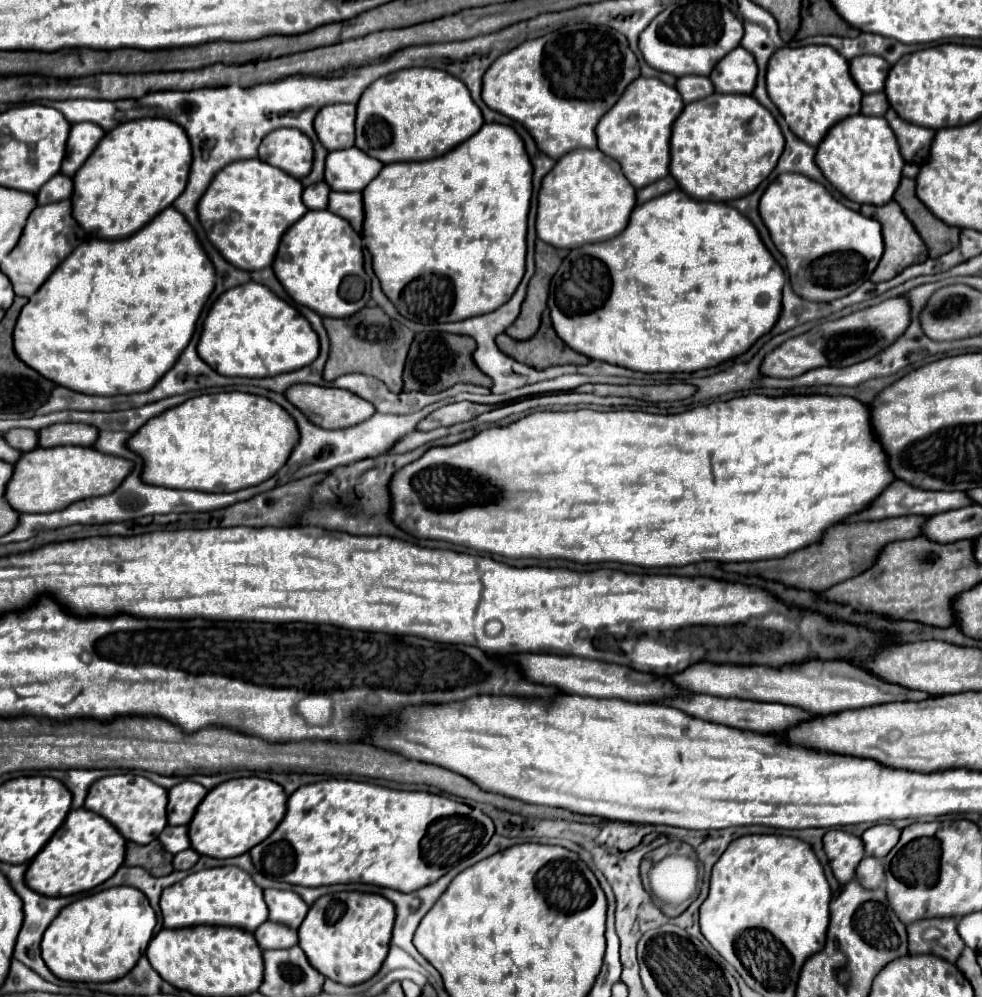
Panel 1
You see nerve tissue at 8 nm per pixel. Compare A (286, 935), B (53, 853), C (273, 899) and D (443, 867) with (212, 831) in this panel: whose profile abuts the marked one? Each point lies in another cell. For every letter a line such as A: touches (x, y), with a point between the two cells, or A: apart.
A: apart
B: apart
C: apart
D: touches (274, 828)

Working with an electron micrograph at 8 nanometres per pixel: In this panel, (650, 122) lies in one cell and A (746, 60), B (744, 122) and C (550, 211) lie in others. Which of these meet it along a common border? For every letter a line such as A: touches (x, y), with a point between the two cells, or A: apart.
A: apart
B: touches (669, 140)
C: touches (619, 166)

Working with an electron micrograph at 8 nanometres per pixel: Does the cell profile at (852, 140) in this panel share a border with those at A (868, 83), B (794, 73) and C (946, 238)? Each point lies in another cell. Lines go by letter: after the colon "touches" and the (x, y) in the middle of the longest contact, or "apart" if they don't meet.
A: apart
B: touches (834, 126)
C: touches (896, 188)

